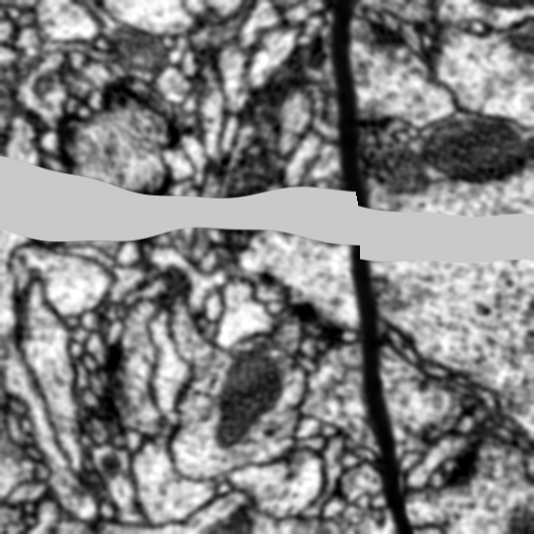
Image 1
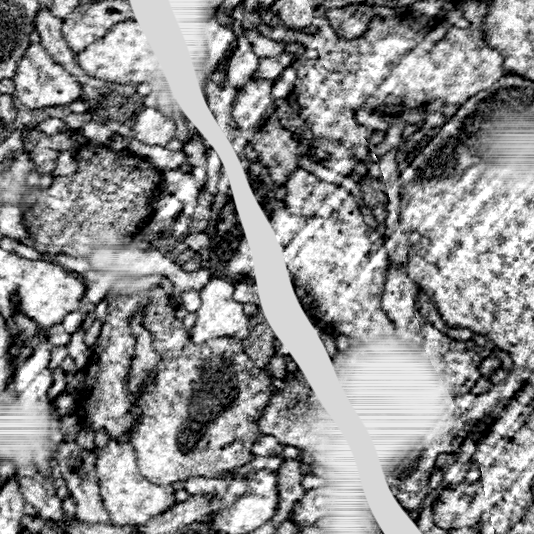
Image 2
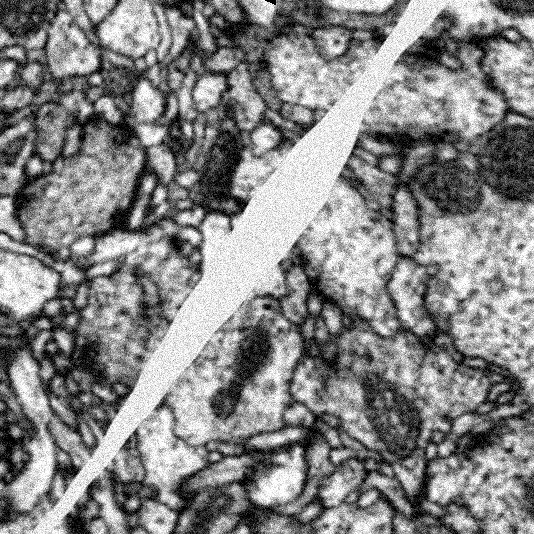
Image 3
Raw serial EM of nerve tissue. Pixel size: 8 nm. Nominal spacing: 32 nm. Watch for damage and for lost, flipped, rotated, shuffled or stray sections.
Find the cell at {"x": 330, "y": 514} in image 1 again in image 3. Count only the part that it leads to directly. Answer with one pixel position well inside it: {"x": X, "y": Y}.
{"x": 314, "y": 511}

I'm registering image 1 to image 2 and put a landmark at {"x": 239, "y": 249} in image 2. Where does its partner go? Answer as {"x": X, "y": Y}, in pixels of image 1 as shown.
{"x": 252, "y": 247}

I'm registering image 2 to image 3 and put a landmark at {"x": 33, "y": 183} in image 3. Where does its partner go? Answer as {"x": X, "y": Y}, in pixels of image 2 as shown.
{"x": 33, "y": 195}

